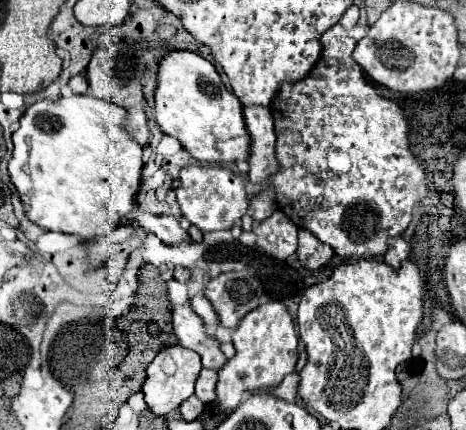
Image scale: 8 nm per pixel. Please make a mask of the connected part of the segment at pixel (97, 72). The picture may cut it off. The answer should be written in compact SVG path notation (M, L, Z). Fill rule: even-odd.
M138 40L134 44L128 42L116 42L108 48L96 48L92 54L92 60L88 64L88 82L90 82L90 94L96 98L106 98L110 102L116 102L118 106L124 106L128 110L128 124L126 130L134 136L134 140L144 146L150 138L148 132L148 118L144 112L144 92L142 92L142 76L146 72L146 62L142 56L148 50L146 40Z

